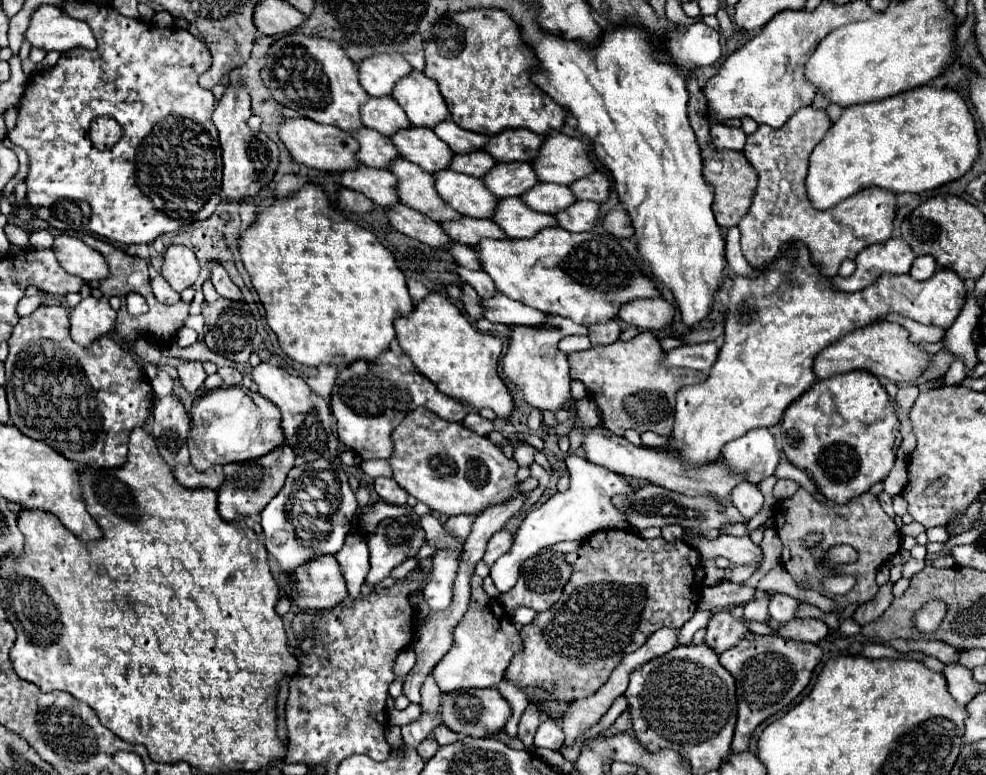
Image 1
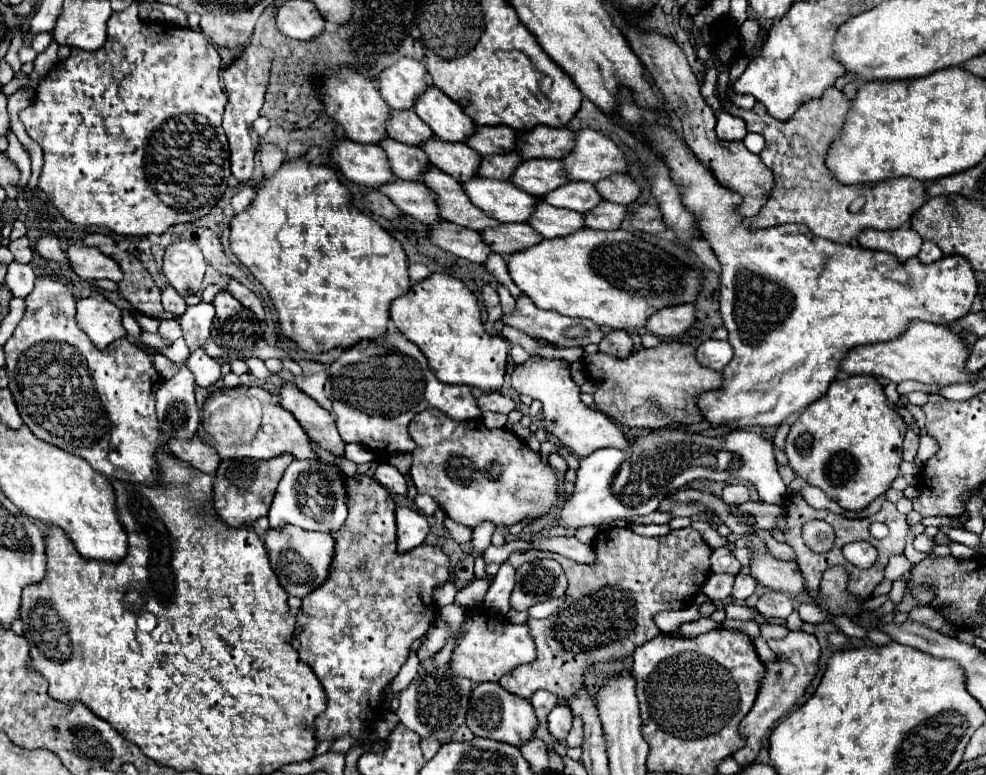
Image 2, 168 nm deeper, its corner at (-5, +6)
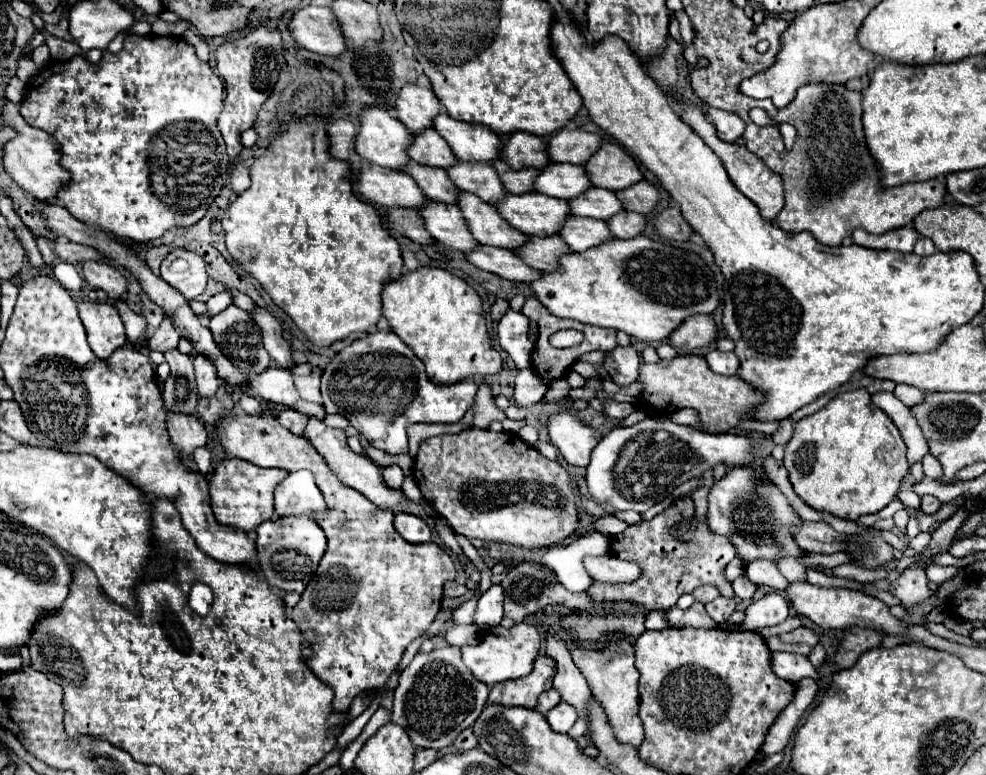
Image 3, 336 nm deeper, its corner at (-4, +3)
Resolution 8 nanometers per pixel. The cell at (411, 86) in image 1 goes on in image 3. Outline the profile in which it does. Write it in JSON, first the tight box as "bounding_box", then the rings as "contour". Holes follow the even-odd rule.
{"bounding_box":[435,114,503,162],"contour":[[[447,114],[435,118],[435,130],[447,140],[453,154],[463,162],[485,162],[499,160],[503,150],[501,136],[481,124],[457,122]]]}

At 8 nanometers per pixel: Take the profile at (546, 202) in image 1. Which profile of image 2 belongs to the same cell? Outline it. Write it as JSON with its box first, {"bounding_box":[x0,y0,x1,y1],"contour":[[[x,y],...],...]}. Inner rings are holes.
{"bounding_box":[544,181,602,213],"contour":[[[568,181],[566,185],[550,191],[544,201],[548,201],[554,207],[566,207],[578,213],[586,213],[592,207],[596,207],[602,197],[598,195],[598,191],[594,189],[592,183],[586,181]]]}

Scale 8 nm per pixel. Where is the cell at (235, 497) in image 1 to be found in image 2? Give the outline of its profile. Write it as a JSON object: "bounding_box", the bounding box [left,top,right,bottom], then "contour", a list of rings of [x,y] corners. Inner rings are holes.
{"bounding_box":[214,453,294,527],"contour":[[[290,453],[272,457],[268,461],[258,459],[224,459],[214,477],[214,511],[230,527],[250,525],[256,519],[264,517],[270,509],[272,497],[276,493],[278,481],[286,467],[294,461]]]}

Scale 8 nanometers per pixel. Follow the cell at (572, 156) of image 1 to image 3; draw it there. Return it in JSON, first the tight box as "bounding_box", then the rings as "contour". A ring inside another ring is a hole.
{"bounding_box":[585,142,643,190],"contour":[[[603,142],[601,150],[585,164],[593,186],[607,190],[625,190],[643,180],[643,172],[633,156],[619,144]]]}

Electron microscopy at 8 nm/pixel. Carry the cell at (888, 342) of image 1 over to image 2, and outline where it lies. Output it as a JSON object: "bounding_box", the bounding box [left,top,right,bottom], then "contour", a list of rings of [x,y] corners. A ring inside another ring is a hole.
{"bounding_box":[840,321,970,385],"contour":[[[910,321],[906,331],[898,339],[882,341],[882,343],[870,343],[850,349],[842,361],[840,369],[846,375],[874,375],[874,377],[886,377],[894,383],[914,379],[920,383],[940,383],[940,385],[952,385],[952,383],[966,383],[970,373],[964,369],[968,359],[966,345],[958,333],[952,333],[948,327],[924,323],[924,321]]]}

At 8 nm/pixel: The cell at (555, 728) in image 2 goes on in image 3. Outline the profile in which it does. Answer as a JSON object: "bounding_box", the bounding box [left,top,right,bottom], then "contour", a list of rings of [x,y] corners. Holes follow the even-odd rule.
{"bounding_box":[545,702,577,732],"contour":[[[559,702],[549,710],[549,714],[545,714],[545,718],[555,732],[569,732],[577,720],[577,710],[571,704]]]}

